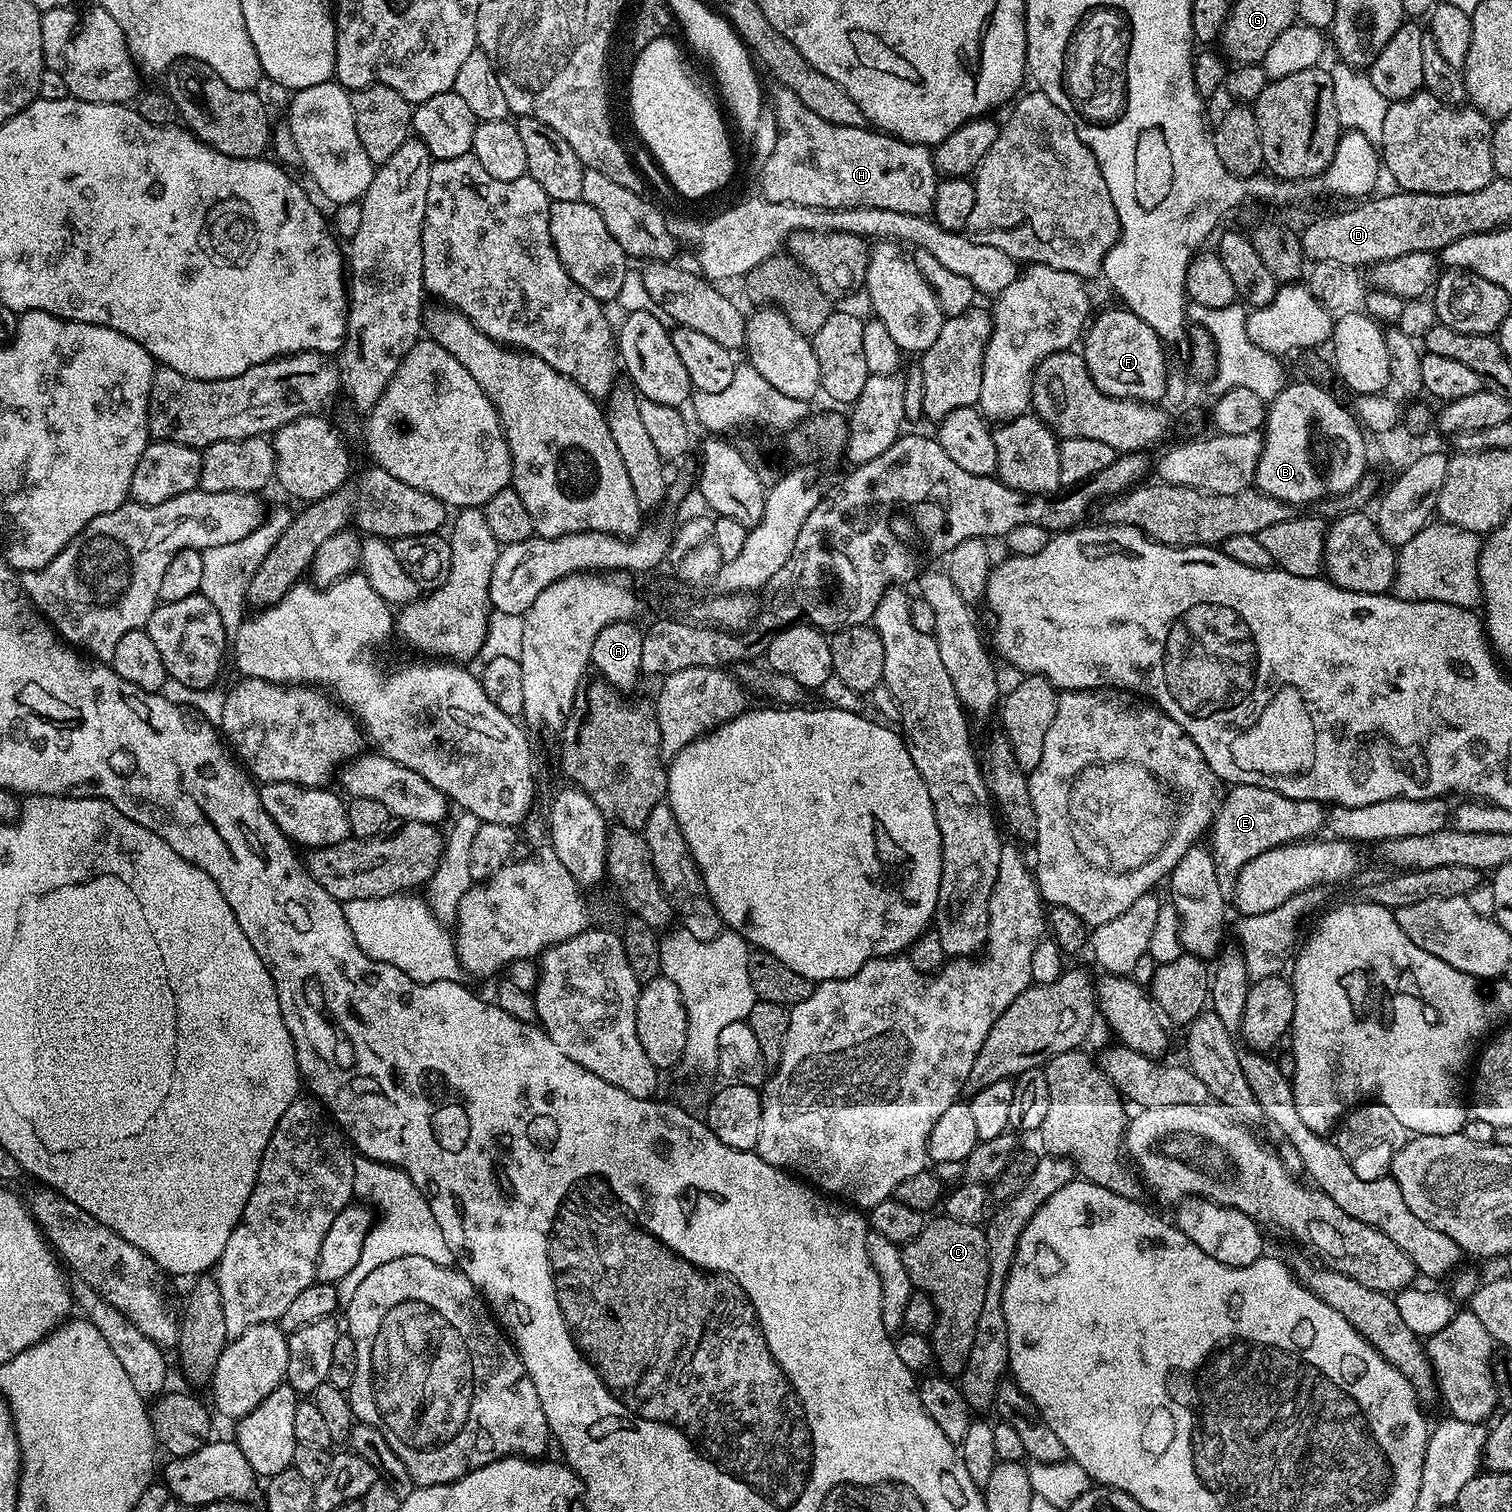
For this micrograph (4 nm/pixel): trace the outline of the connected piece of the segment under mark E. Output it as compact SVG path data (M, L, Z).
M1233 784L1227 789L1228 793L1223 793L1216 809L1216 819L1212 822L1210 837L1210 851L1216 860L1216 873L1220 879L1220 886L1225 890L1232 890L1236 887L1236 879L1246 866L1254 858L1261 856L1266 850L1279 848L1281 844L1289 842L1300 842L1305 838L1312 838L1317 835L1316 831L1324 828L1325 805L1316 800L1291 800L1274 790L1266 790L1262 786L1253 784Z

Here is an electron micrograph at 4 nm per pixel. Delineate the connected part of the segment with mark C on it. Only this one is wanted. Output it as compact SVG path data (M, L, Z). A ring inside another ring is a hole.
M943 1214L937 1216L937 1220L925 1223L918 1238L903 1245L902 1262L906 1262L913 1289L925 1292L936 1310L936 1322L930 1333L935 1367L945 1377L956 1378L970 1358L970 1346L974 1346L974 1330L978 1314L982 1314L982 1302L986 1302L990 1266L983 1227L951 1220Z

